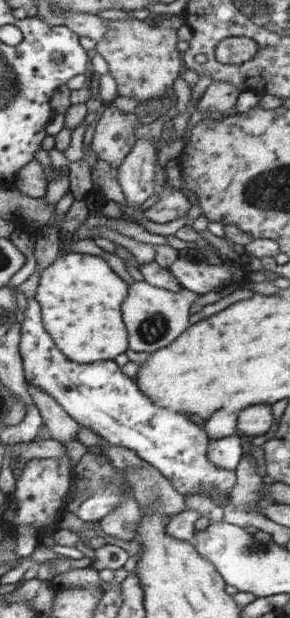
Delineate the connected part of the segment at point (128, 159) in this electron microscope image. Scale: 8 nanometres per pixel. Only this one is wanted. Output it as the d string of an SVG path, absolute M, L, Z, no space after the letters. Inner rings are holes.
M138 138L117 167L117 182L128 205L138 207L157 192L154 186L154 165L157 164L153 140Z

